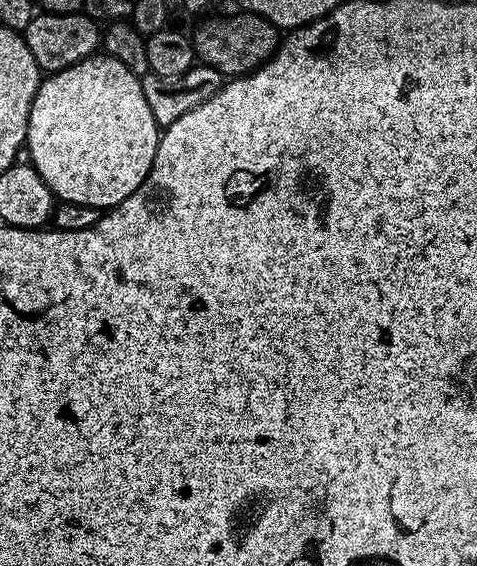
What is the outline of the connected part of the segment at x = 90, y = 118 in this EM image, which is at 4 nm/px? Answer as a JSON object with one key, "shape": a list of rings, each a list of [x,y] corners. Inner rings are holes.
{"shape":[[[95,55],[86,57],[72,67],[64,67],[60,71],[43,76],[42,81],[38,84],[36,99],[32,99],[32,111],[28,115],[28,131],[26,132],[24,149],[27,154],[30,152],[29,164],[34,166],[34,170],[40,175],[40,179],[44,179],[44,183],[48,183],[48,187],[53,191],[59,202],[80,203],[99,211],[105,211],[114,208],[124,199],[128,199],[128,195],[132,195],[142,186],[148,171],[152,167],[152,159],[156,159],[159,136],[160,126],[152,115],[152,107],[148,107],[148,99],[144,99],[142,77],[137,73],[128,71],[128,67],[124,67],[124,63],[120,63],[120,59]]]}

